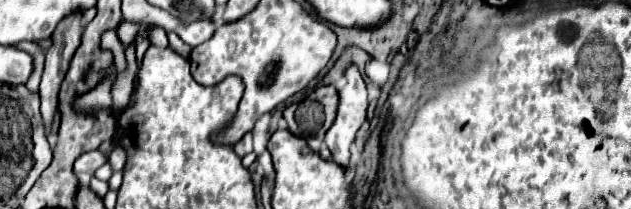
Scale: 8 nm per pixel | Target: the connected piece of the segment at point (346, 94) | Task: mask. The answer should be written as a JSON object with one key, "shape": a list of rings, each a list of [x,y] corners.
{"shape":[[[355,64],[345,70],[347,84],[339,90],[339,108],[333,126],[325,136],[325,144],[331,150],[333,162],[349,170],[349,148],[357,130],[367,120],[367,90]]]}

